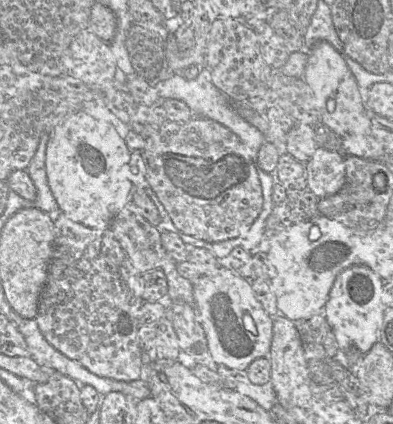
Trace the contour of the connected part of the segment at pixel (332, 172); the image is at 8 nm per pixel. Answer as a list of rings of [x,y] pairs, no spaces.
[[[317,147],[305,163],[307,188],[319,199],[337,193],[345,182],[345,154]]]

